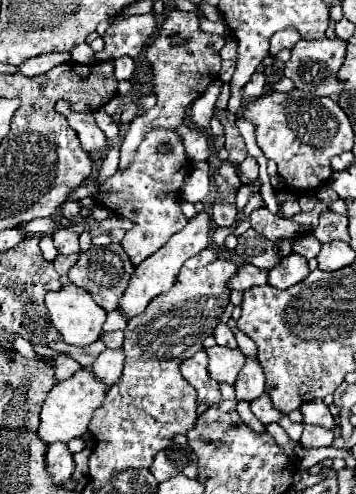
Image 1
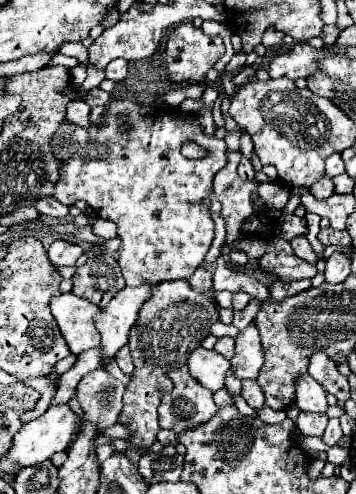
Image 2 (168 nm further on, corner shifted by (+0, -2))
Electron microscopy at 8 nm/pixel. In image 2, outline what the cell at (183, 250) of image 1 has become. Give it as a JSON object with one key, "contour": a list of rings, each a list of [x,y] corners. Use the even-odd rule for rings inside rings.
{"contour":[[[148,284],[136,286],[136,288],[126,286],[108,302],[106,308],[100,310],[100,316],[96,314],[94,324],[100,332],[102,368],[104,368],[104,360],[112,360],[116,352],[128,342],[128,332],[138,318],[140,306],[144,304],[144,300],[148,300],[150,290],[152,286]]]}

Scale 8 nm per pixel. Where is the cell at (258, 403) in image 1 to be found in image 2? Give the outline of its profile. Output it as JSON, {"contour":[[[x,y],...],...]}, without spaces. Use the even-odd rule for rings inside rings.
{"contour":[[[244,380],[240,396],[248,402],[248,406],[252,406],[256,410],[262,408],[262,404],[264,404],[264,394],[262,394],[262,388],[258,386],[256,380]]]}

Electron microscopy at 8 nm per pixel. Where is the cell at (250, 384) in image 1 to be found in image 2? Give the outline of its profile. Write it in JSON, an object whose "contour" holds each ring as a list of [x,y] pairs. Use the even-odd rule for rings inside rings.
{"contour":[[[250,324],[246,330],[238,332],[238,336],[234,340],[236,340],[236,354],[232,356],[230,364],[232,364],[236,378],[256,380],[258,372],[262,368],[262,362],[264,362],[262,344],[260,344],[260,336],[256,332],[256,326]]]}

